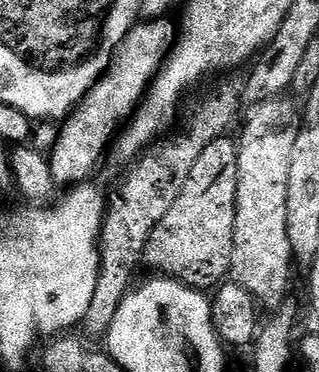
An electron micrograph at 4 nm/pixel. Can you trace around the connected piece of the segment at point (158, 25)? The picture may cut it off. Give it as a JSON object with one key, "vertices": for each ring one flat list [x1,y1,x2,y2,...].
{"vertices":[[145,18,130,30,109,68,102,72,100,80,82,98,77,107,60,125,61,133,48,153,51,174,58,186,73,186,88,172,93,172,107,156,119,129,141,107,145,93,149,91,157,73,165,66,165,60,179,39,179,28,169,18]]}

